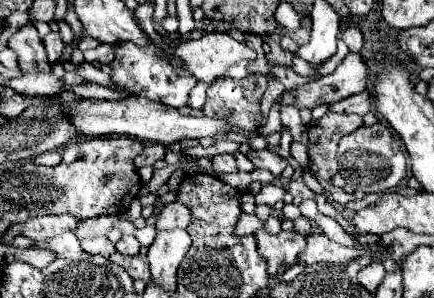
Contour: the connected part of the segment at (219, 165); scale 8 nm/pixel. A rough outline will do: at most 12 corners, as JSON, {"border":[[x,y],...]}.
{"border":[[211,155],[215,173],[237,171],[233,155]]}

